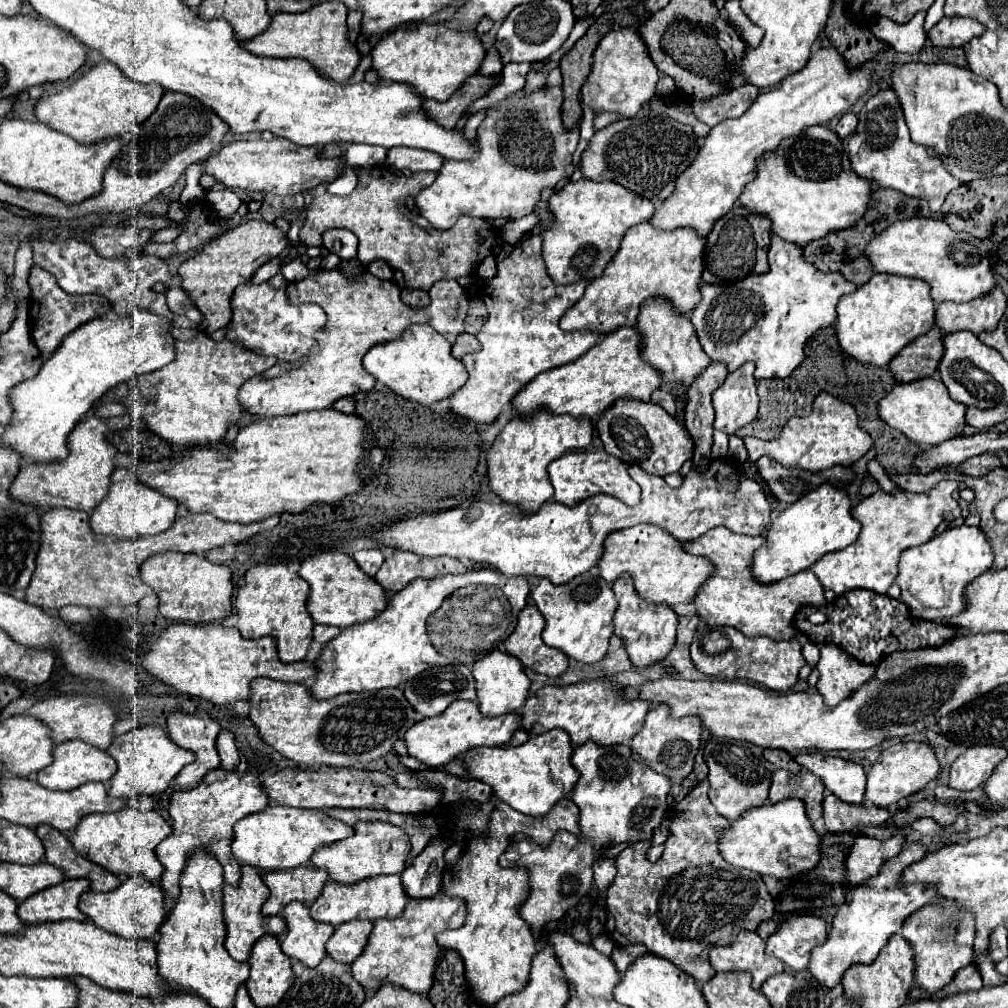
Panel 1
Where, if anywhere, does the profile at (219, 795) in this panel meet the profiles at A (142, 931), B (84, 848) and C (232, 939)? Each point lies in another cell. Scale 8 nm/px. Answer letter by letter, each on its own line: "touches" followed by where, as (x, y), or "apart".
A: touches (161, 889)
B: touches (156, 853)
C: touches (238, 881)

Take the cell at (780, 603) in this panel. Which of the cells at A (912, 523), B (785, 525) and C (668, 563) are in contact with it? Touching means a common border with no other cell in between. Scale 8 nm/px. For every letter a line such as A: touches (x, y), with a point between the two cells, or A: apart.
A: touches (817, 578)
B: touches (772, 581)
C: touches (703, 557)

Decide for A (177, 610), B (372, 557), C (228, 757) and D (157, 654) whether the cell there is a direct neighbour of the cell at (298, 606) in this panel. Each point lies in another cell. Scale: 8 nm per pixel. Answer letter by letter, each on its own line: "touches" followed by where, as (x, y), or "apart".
A: touches (232, 598)
B: apart
C: apart
D: touches (274, 642)

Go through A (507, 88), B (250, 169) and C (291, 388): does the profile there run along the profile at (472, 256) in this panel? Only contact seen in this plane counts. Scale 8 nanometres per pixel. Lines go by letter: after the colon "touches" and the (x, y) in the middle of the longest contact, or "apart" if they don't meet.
A: apart
B: touches (314, 186)
C: touches (441, 279)

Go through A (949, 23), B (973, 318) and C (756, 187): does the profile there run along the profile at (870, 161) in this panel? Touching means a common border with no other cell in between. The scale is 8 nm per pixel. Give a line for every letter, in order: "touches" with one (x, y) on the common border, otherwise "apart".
A: apart
B: apart
C: touches (852, 167)

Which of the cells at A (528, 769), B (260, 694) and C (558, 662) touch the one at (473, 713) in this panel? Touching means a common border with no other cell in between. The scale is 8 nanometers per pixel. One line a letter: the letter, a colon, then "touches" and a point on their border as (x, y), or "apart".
A: touches (482, 746)
B: touches (408, 729)
C: apart

